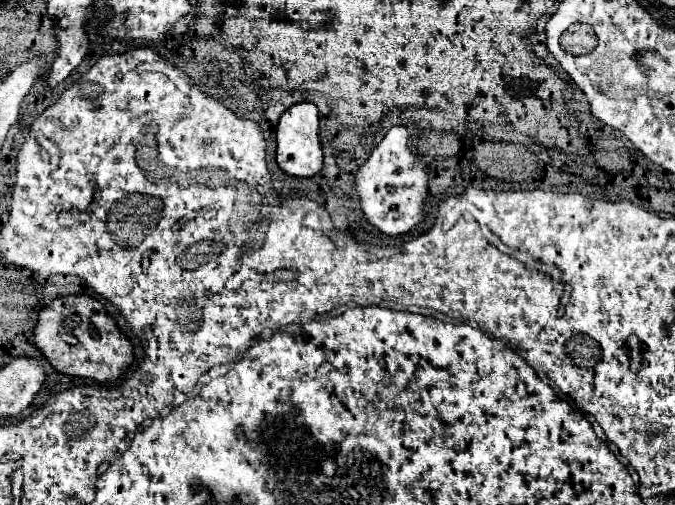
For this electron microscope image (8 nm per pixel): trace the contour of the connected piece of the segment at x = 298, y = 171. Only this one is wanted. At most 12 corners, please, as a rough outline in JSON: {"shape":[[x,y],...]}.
{"shape":[[313,103],[287,109],[277,125],[277,165],[293,177],[321,171]]}

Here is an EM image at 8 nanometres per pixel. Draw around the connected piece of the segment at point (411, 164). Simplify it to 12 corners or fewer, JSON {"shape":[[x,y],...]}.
{"shape":[[403,125],[355,173],[367,221],[385,235],[413,229],[427,167]]}

